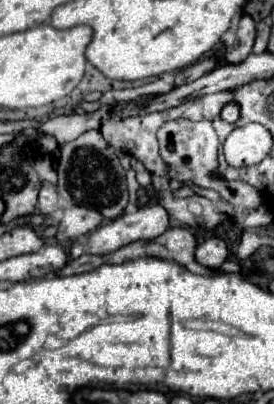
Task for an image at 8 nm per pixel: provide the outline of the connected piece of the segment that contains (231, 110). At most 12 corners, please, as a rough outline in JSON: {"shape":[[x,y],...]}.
{"shape":[[225,104],[221,118],[225,122],[239,120],[239,104]]}

